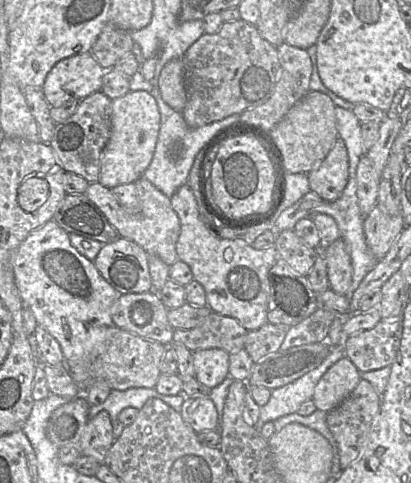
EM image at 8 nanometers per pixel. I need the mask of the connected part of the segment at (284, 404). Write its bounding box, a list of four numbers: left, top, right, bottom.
[255,343,345,430]

